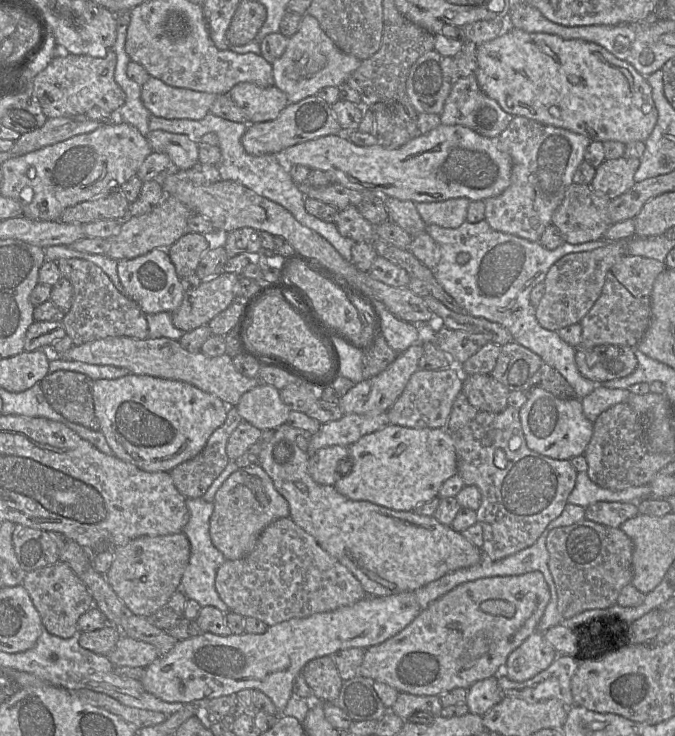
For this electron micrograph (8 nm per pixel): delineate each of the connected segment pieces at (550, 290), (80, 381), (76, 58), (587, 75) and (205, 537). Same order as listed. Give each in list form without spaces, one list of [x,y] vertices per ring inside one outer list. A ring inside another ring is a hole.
[[[615,241],[591,251],[567,254],[555,262],[546,274],[544,295],[535,308],[540,325],[558,331],[581,322],[601,295],[607,272],[626,255],[626,249],[626,241]]]
[[[72,371],[48,373],[40,386],[50,406],[70,422],[100,431],[93,401],[93,382],[88,376]]]
[[[109,50],[106,57],[94,58],[60,51],[47,67],[31,82],[31,94],[39,102],[47,118],[75,116],[93,108],[114,113],[124,105],[126,94],[114,79],[117,63],[115,51]]]
[[[513,27],[477,47],[474,76],[481,90],[507,113],[564,128],[595,141],[645,142],[658,118],[652,87],[646,77],[604,47],[581,39],[567,40],[554,34],[529,33]]]
[[[202,497],[186,499],[190,518],[182,532],[187,536],[191,546],[189,563],[181,579],[180,589],[187,599],[195,600],[201,607],[213,606],[225,615],[230,611],[222,601],[215,588],[215,578],[218,568],[225,562],[226,558],[212,543],[209,527],[210,517],[213,513],[214,503],[207,502]]]

